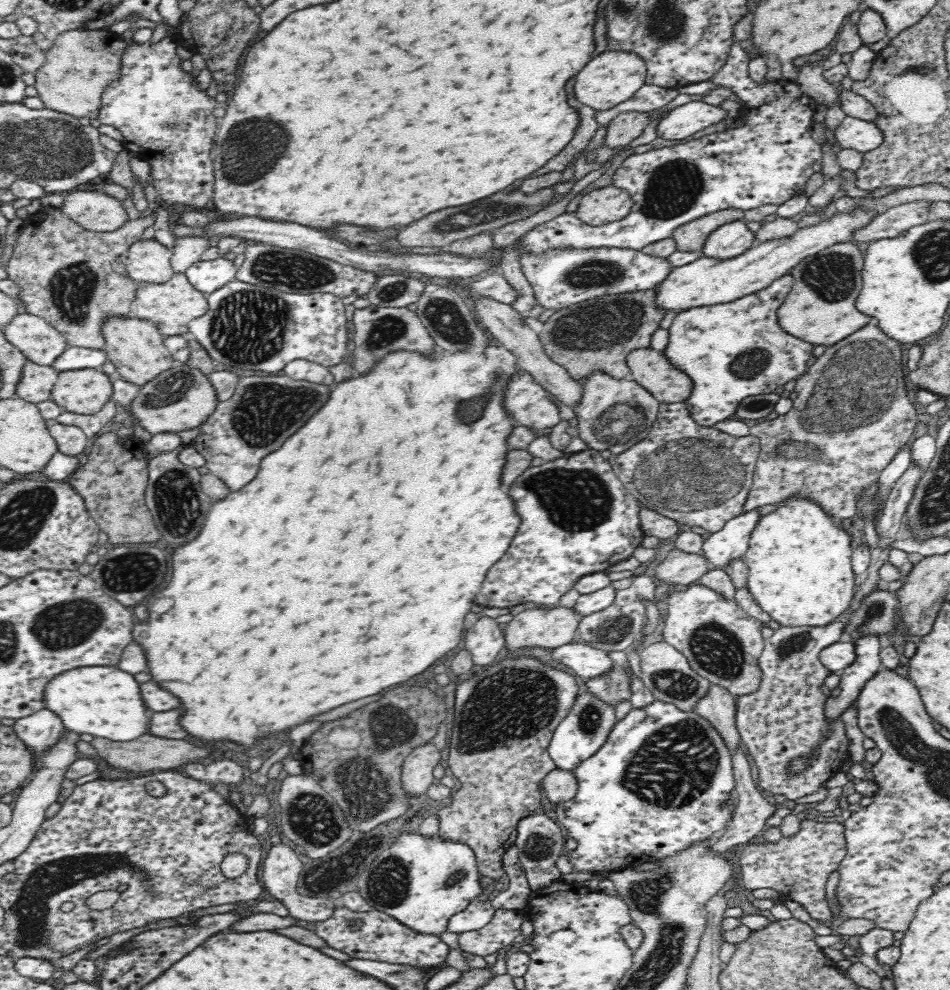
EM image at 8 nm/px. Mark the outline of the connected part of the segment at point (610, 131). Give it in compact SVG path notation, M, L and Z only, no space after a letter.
M620 112L610 120L603 144L608 148L625 147L638 138L650 122L649 112Z

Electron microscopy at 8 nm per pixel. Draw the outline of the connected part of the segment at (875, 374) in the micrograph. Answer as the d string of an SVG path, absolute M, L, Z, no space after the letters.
M868 324L827 347L797 380L794 392L798 393L798 398L787 414L749 428L749 432L760 439L761 450L743 506L744 513L804 495L818 503L834 520L858 516L860 494L872 491L882 470L912 438L918 422L916 400L908 396L908 384L904 383L904 348L900 348L896 340L888 338L881 328Z

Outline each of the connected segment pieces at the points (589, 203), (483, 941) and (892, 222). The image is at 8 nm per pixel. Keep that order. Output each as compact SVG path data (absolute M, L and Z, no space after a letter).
M608 185L584 195L572 214L584 224L600 226L622 220L630 212L632 205L629 192Z
M499 910L490 921L484 928L458 934L458 949L484 957L514 945L514 939L522 935L524 918L518 911Z
M927 200L906 202L890 208L884 214L874 215L866 226L853 232L853 241L865 246L871 241L882 240L884 237L896 237L912 226L926 223L932 218Z

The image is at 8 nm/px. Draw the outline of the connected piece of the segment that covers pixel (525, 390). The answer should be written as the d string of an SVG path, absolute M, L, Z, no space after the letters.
M520 369L511 376L504 394L504 409L514 423L541 432L561 422L559 408L535 377Z

